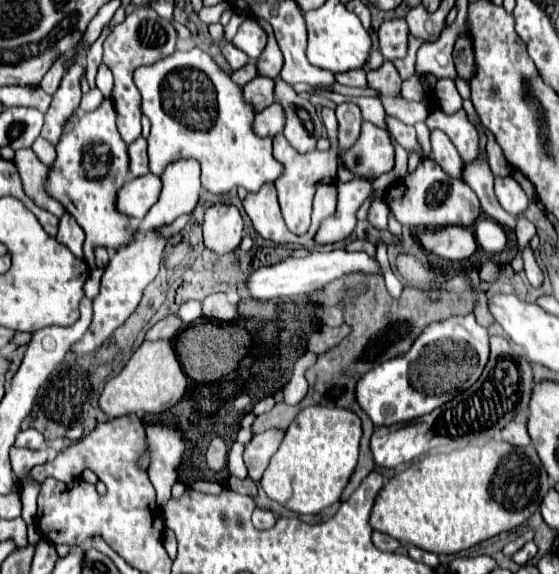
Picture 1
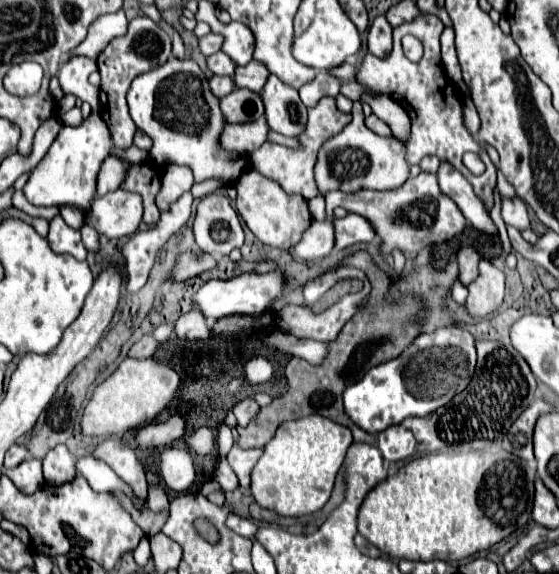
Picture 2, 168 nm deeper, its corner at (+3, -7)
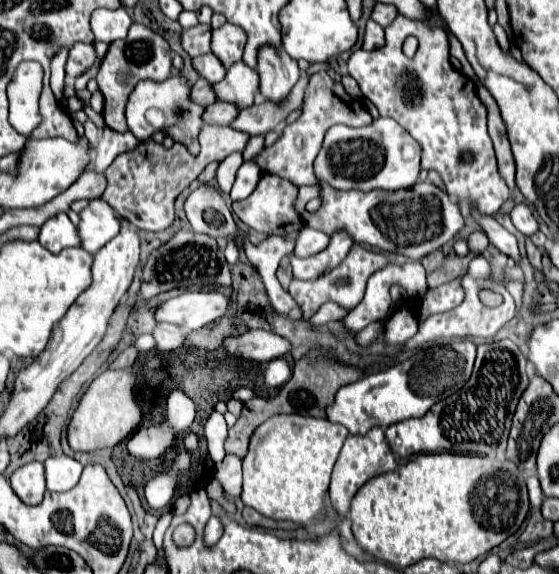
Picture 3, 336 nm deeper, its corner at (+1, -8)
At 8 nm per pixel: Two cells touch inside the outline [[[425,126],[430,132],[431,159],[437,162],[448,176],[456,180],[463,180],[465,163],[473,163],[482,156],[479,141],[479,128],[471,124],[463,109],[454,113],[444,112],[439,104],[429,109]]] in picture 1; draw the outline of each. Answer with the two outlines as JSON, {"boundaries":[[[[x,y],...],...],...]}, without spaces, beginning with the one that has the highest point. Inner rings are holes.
{"boundaries":[[[[439,104],[433,105],[429,109],[425,126],[430,133],[433,130],[441,130],[450,138],[452,144],[456,146],[460,157],[464,163],[473,163],[482,156],[479,141],[479,128],[471,124],[463,109],[454,113],[444,112]]],[[[433,130],[430,133],[430,142],[431,159],[434,159],[448,176],[463,180],[465,163],[450,138],[441,130]]]]}

